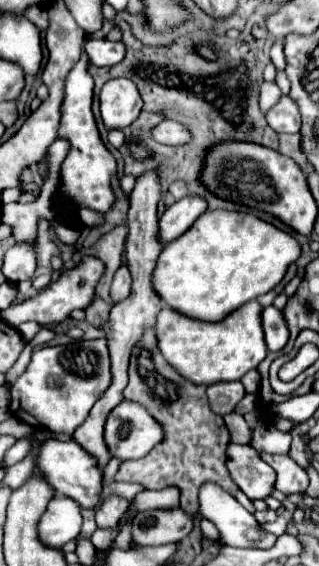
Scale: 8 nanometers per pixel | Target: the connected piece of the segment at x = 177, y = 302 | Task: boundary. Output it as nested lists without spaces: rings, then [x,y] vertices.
[[[208,210],[182,236],[164,246],[154,270],[154,288],[170,308],[190,318],[218,322],[242,304],[270,292],[284,278],[288,266],[300,258],[300,254],[300,242],[292,234],[262,222],[252,214],[236,210]]]

